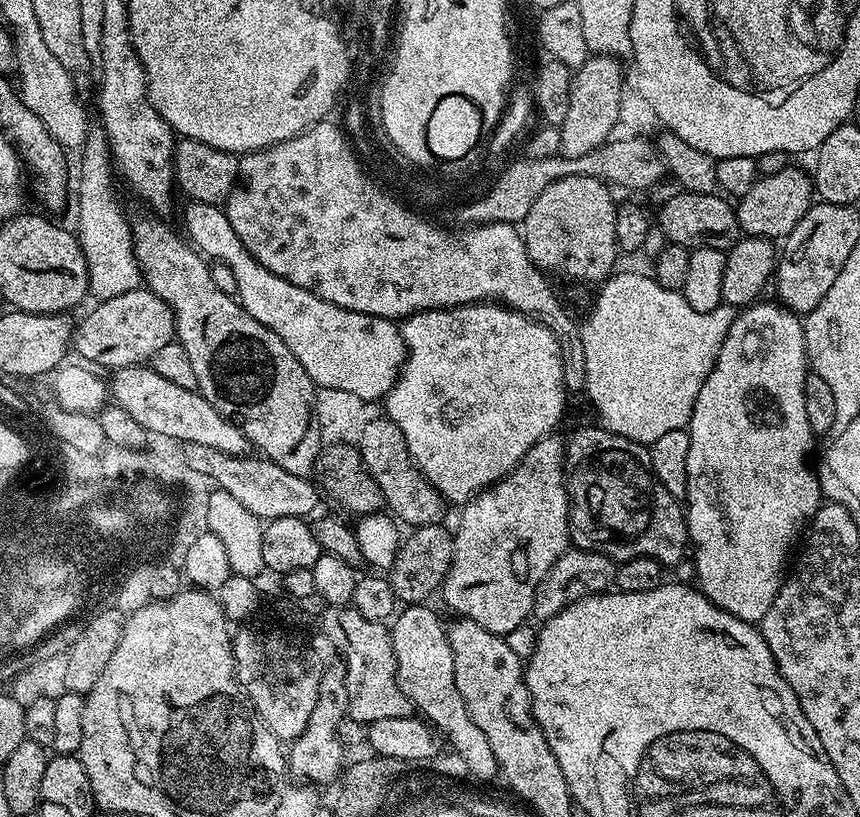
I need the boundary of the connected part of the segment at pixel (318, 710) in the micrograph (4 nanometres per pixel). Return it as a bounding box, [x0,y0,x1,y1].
[286,662,350,784]

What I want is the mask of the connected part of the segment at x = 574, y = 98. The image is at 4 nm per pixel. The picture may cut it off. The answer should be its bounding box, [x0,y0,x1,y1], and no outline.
[558,54,624,158]

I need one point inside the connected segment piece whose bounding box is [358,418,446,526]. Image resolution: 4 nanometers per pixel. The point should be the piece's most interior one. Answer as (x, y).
(408, 495)

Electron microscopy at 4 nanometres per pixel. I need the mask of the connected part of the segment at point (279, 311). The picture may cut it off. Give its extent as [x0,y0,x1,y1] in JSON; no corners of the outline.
[182,201,408,402]

